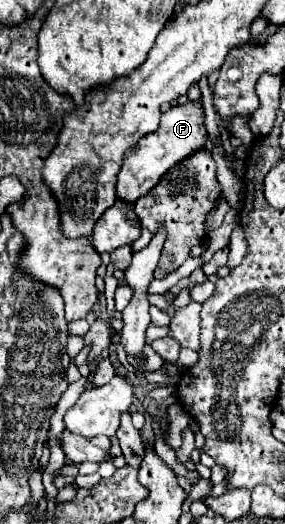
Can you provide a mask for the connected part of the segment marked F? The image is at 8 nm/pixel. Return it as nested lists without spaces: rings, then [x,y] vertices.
[[[186,102],[170,108],[160,118],[160,128],[148,136],[144,136],[136,148],[124,154],[124,164],[118,174],[118,198],[136,202],[140,196],[146,196],[162,176],[182,160],[190,158],[194,152],[202,150],[206,144],[208,132],[204,126],[204,108],[202,102]]]

